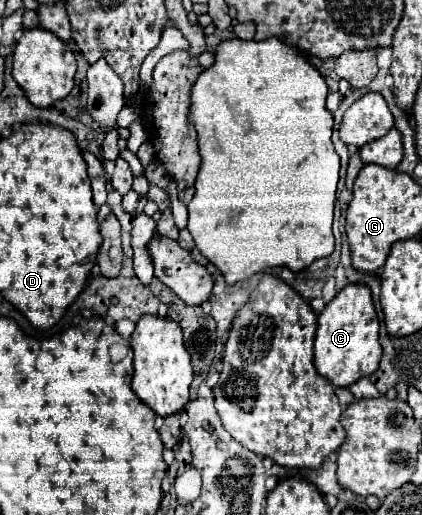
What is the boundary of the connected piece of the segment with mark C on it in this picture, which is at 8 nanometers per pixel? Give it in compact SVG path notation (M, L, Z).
M366 284L344 286L332 302L318 314L318 330L314 340L314 366L334 386L350 386L362 376L370 376L380 362L382 348L378 342L378 314Z

